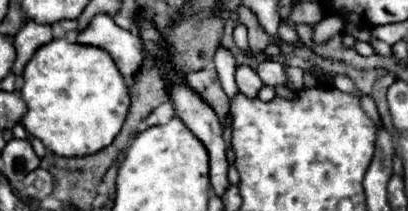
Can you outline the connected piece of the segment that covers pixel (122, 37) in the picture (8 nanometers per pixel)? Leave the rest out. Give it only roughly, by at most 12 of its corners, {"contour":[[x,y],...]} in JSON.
{"contour":[[95,16],[77,42],[107,50],[123,76],[143,60],[141,40]]}

